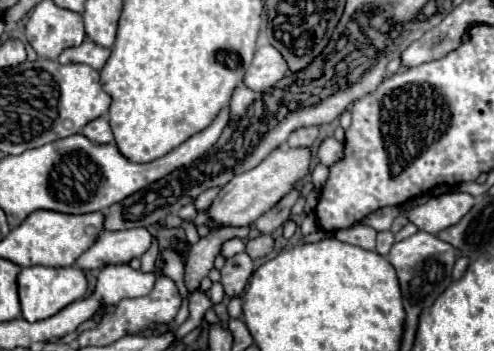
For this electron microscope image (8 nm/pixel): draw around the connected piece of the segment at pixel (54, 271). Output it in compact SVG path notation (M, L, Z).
M29 266L29 268L21 268L21 272L17 276L17 288L19 288L21 316L27 322L37 322L37 320L57 314L71 302L81 300L87 290L87 280L85 280L85 274L75 266L65 266L65 268Z

